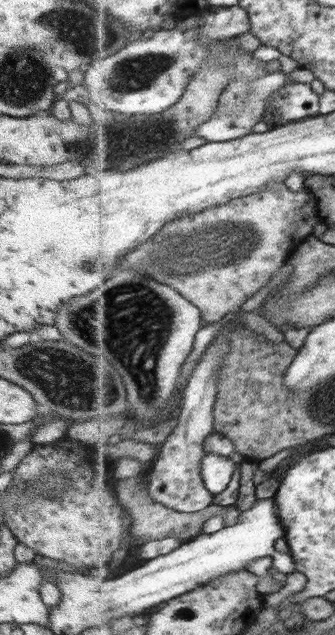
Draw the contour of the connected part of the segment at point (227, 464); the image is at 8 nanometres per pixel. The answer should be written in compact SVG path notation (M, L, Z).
M208 453L203 462L203 473L205 483L214 493L221 493L229 487L235 471L240 463L232 461L229 456L218 453Z

